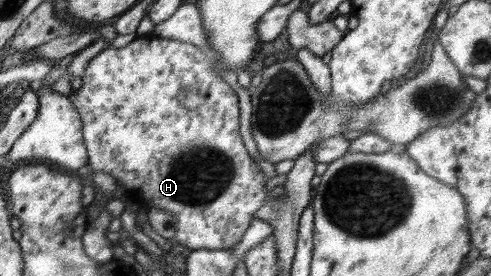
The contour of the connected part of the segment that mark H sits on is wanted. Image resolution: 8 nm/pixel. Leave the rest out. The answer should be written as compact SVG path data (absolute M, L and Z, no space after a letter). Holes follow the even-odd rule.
M152 34L143 37L135 37L128 45L121 48L105 48L101 50L87 65L85 73L81 75L82 85L73 93L69 93L69 100L73 102L77 112L79 112L85 147L87 155L89 155L89 165L92 169L102 171L115 178L122 187L131 192L131 195L138 201L143 209L148 206L157 206L161 210L171 212L177 218L177 230L175 231L175 239L179 244L193 250L230 250L237 247L243 239L243 235L247 228L251 226L255 214L264 205L269 191L267 190L268 179L260 170L256 161L249 155L241 135L239 135L239 103L238 95L231 89L228 83L223 81L217 73L213 73L213 64L211 59L200 48L195 47L192 43L185 43L181 40L165 39L161 36L153 36ZM181 91L195 91L197 95L201 95L205 99L205 103L195 108L185 108L179 102L179 93Z

